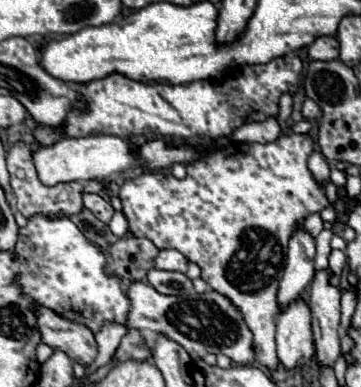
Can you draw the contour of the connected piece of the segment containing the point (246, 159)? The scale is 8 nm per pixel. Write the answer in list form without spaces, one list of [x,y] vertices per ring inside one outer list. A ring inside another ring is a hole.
[[[282,134],[278,140],[270,142],[270,144],[244,144],[244,142],[228,142],[226,146],[218,146],[214,150],[208,150],[206,154],[202,154],[198,160],[188,164],[188,174],[186,178],[178,180],[172,174],[162,174],[162,172],[146,172],[134,180],[126,180],[118,192],[120,200],[122,200],[122,212],[128,220],[128,230],[136,236],[136,238],[148,238],[154,242],[156,248],[174,248],[180,250],[190,262],[198,264],[202,268],[202,280],[216,292],[220,292],[222,296],[226,296],[242,314],[246,326],[250,328],[250,332],[254,334],[254,352],[256,352],[256,360],[260,364],[264,364],[266,368],[276,368],[278,366],[278,358],[276,358],[276,346],[274,346],[274,330],[276,330],[276,316],[278,316],[278,302],[276,302],[276,292],[278,292],[278,282],[282,278],[282,270],[286,266],[286,254],[288,254],[288,242],[292,238],[292,234],[296,232],[298,226],[302,226],[302,222],[314,214],[314,212],[322,212],[324,208],[330,206],[328,198],[326,198],[326,190],[324,184],[320,184],[314,174],[308,168],[308,154],[314,150],[314,142],[308,134]]]

